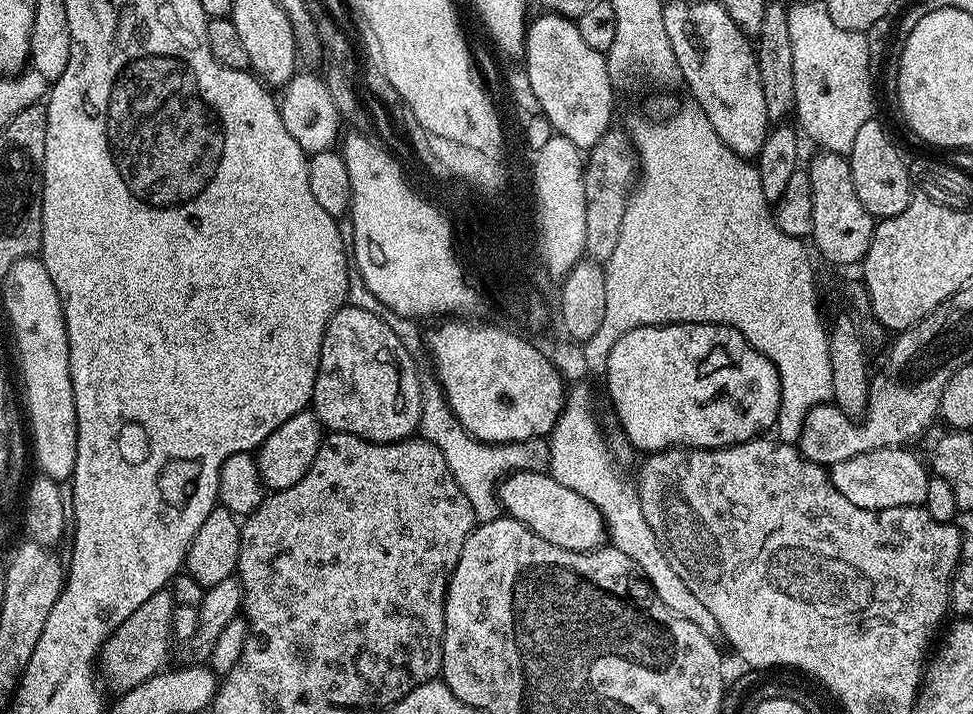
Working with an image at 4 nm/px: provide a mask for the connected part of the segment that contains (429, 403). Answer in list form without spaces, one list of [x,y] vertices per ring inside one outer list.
[[[425,383],[424,409],[420,415],[419,435],[429,440],[438,450],[442,450],[442,458],[446,458],[446,466],[450,466],[450,474],[454,474],[454,482],[462,486],[462,494],[470,498],[470,506],[474,510],[477,521],[485,524],[501,515],[500,497],[497,496],[498,485],[509,473],[520,471],[543,472],[549,467],[548,440],[533,438],[524,444],[484,444],[476,440],[460,425],[458,418],[450,410],[448,399],[440,390],[439,383]]]

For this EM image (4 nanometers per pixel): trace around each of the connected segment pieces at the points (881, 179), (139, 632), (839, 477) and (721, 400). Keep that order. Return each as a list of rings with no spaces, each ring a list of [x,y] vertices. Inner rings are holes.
[[[870,119],[866,126],[860,127],[846,159],[854,178],[854,194],[858,194],[858,202],[866,206],[873,218],[887,218],[902,214],[902,210],[912,203],[913,179],[909,161],[904,161],[903,154],[896,149],[895,142],[888,137],[887,130],[878,120]]]
[[[165,590],[158,594],[153,594],[147,602],[142,602],[142,606],[138,606],[138,610],[134,610],[134,614],[130,614],[130,618],[126,618],[126,622],[122,622],[122,626],[118,626],[115,634],[101,648],[98,664],[102,669],[102,680],[109,689],[111,689],[110,687],[113,688],[113,693],[129,692],[134,686],[146,682],[151,676],[156,676],[159,672],[163,672],[169,667],[168,651],[171,650],[172,644],[174,648],[172,621],[178,607],[177,601],[172,601],[170,593],[171,591]]]
[[[883,448],[831,465],[832,485],[838,494],[854,502],[854,506],[862,506],[866,510],[877,512],[887,508],[919,508],[926,502],[930,472],[925,461],[923,464],[914,453],[908,451],[912,450]]]
[[[662,324],[650,328],[635,328],[627,332],[617,342],[614,350],[608,355],[608,396],[612,399],[612,408],[620,419],[620,428],[624,436],[640,451],[640,454],[651,454],[672,450],[679,446],[684,450],[707,450],[710,448],[731,448],[747,443],[748,440],[755,440],[767,428],[771,429],[776,422],[776,415],[780,409],[780,375],[774,365],[764,357],[738,330],[721,324]]]

